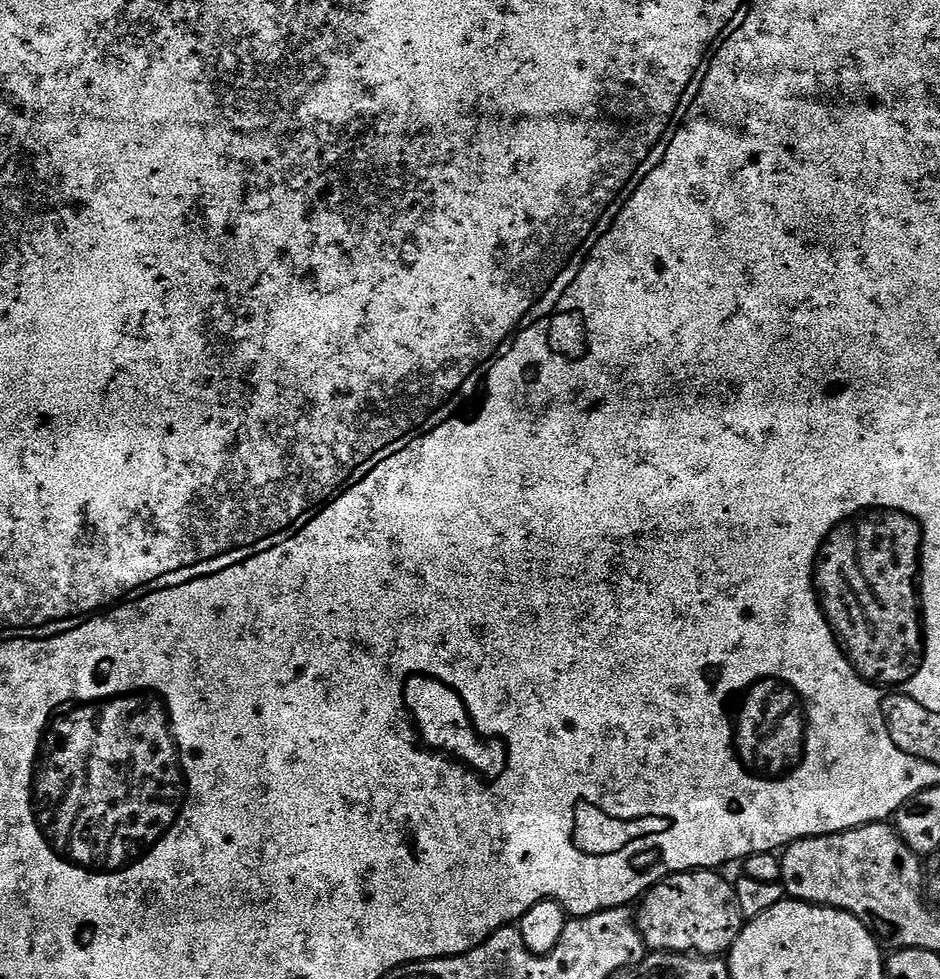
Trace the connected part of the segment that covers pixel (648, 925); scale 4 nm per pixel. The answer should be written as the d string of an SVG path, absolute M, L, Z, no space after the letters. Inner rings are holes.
M716 870L678 872L649 888L634 912L636 929L652 952L683 952L701 958L720 958L738 938L742 917L736 905L736 889Z

